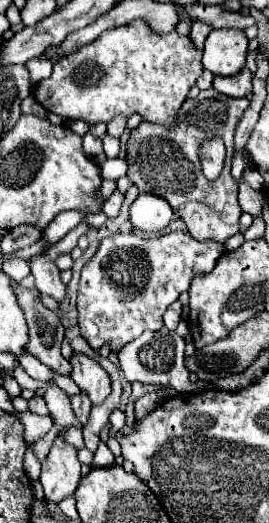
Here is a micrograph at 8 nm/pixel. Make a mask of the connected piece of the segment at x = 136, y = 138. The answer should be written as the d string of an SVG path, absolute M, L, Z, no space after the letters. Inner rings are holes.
M214 88L202 90L196 98L182 104L174 126L162 126L152 122L142 122L130 132L128 138L128 178L142 192L156 194L164 198L172 210L184 220L188 232L196 240L216 240L226 242L238 232L238 218L242 214L238 204L238 184L230 176L230 160L234 156L234 126L238 118L248 108L248 98L230 98ZM222 136L226 142L226 162L220 176L210 182L200 172L198 146L204 138ZM200 202L200 204L188 204Z

